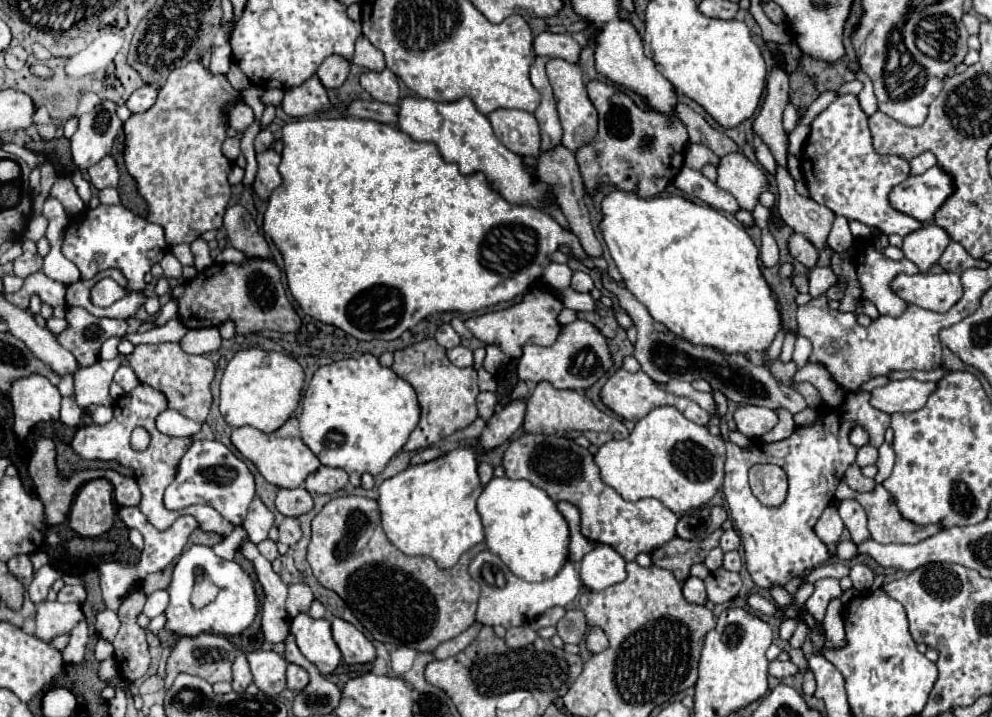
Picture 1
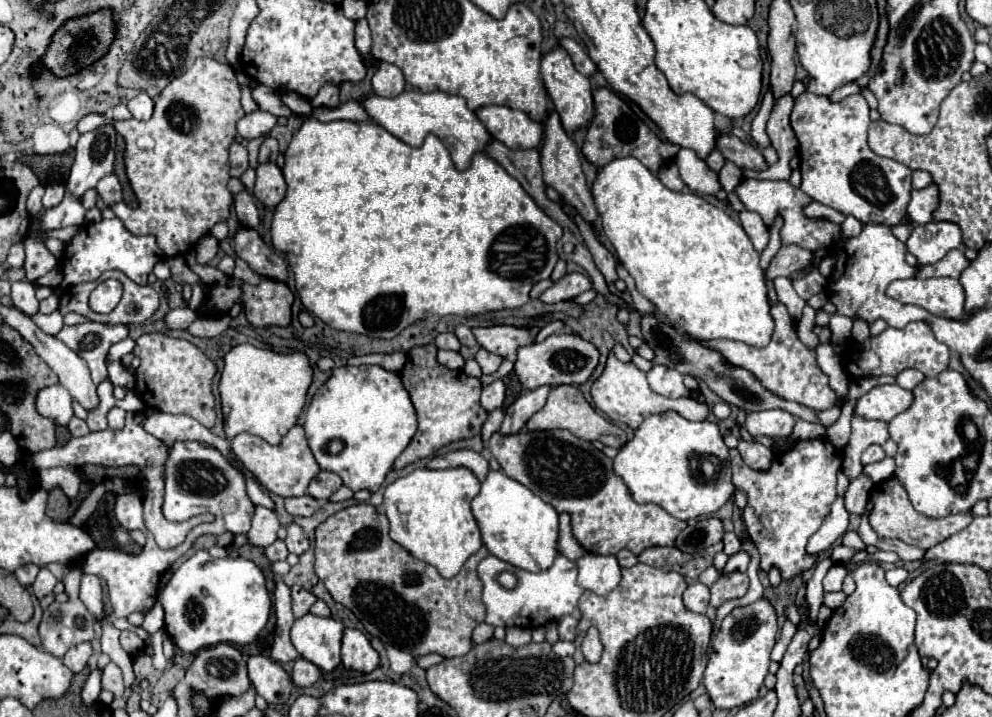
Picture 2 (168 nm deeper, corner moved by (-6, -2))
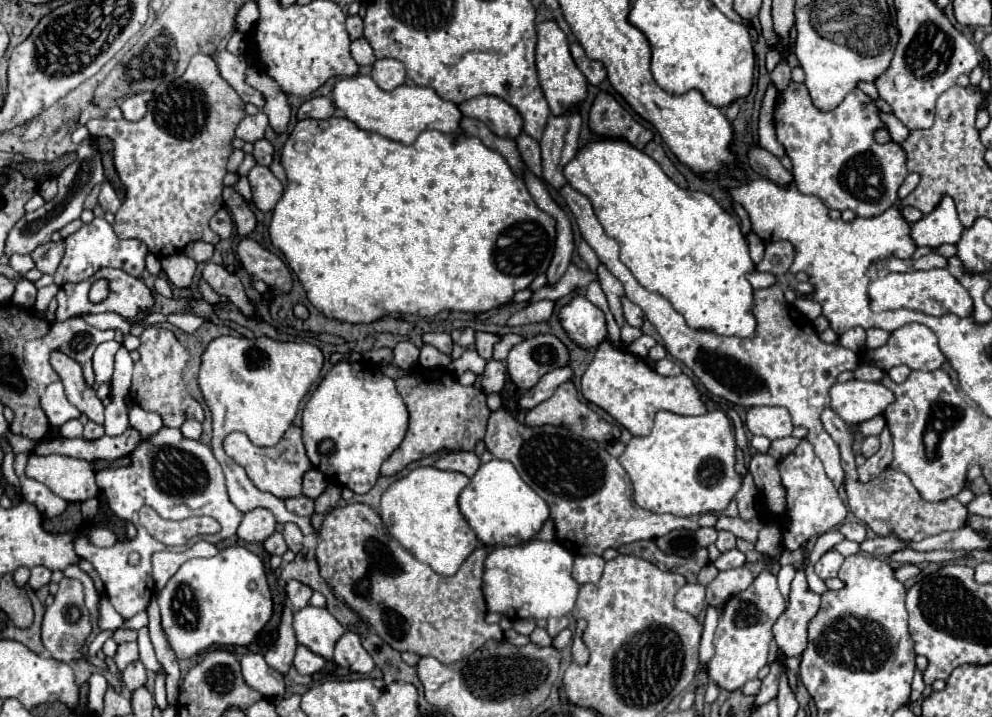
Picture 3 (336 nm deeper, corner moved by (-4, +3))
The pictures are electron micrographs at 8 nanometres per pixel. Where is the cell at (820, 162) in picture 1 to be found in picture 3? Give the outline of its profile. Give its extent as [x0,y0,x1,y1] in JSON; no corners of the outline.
[775,83,909,217]

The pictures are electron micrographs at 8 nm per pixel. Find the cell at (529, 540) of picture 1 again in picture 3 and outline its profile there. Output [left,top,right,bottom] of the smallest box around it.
[459,459,549,547]

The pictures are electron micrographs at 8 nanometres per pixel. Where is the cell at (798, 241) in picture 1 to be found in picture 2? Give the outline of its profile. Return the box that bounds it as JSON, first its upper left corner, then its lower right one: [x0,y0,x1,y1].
[765,246,813,280]

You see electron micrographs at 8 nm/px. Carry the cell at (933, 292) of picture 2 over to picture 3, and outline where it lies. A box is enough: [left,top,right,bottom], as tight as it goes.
[869,269,973,317]

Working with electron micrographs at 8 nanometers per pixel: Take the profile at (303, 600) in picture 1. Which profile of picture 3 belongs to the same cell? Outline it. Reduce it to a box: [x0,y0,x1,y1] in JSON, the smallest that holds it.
[287,581,313,611]

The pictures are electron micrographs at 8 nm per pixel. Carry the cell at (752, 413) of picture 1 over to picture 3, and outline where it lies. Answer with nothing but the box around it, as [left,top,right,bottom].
[745,407,793,439]

